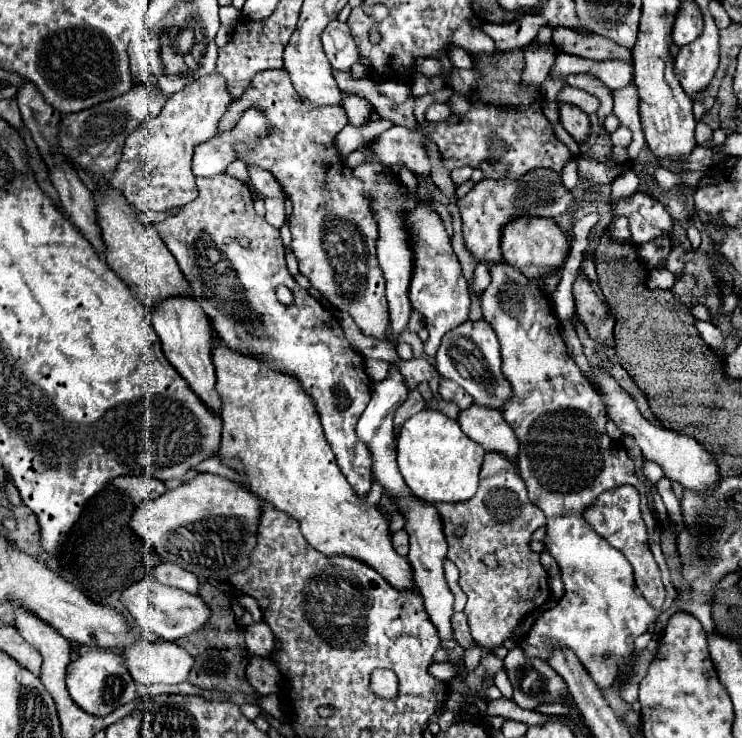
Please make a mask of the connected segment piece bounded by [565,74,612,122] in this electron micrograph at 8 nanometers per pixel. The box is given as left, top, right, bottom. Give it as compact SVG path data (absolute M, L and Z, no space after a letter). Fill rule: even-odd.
M570 74L565 79L566 84L574 84L576 88L584 88L586 92L590 92L590 94L594 94L598 100L600 100L600 122L604 122L604 118L606 118L606 114L610 114L612 112L612 94L610 94L610 90L598 80L598 78L594 78L594 76L590 76L590 74Z

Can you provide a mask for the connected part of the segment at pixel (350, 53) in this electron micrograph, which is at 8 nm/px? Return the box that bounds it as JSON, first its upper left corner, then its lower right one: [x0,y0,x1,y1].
[322,22,360,70]

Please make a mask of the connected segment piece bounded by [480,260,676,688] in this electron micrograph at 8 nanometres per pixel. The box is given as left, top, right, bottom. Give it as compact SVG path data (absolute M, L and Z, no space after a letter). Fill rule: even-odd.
M498 262L490 268L492 282L480 296L482 300L482 318L492 326L492 330L498 336L500 348L502 348L502 372L508 378L512 386L512 400L506 402L506 408L502 412L504 420L510 424L510 428L516 432L520 440L520 454L518 454L518 472L520 478L526 482L530 502L536 504L546 514L546 530L548 530L548 542L546 548L552 552L556 562L560 564L562 582L564 582L564 596L552 610L546 610L538 616L534 628L530 634L520 642L528 658L542 658L546 660L548 654L552 654L552 644L548 640L556 640L560 646L568 646L574 650L574 654L580 658L580 662L586 666L594 682L598 682L600 688L612 686L616 678L616 660L626 658L634 650L634 638L644 634L648 624L652 624L664 610L670 608L676 588L670 582L670 572L666 568L662 550L660 550L660 526L654 518L654 514L648 508L646 500L646 486L636 476L634 462L630 462L628 452L624 446L620 446L620 452L616 450L612 438L606 434L606 422L608 416L604 412L604 404L600 404L598 392L592 388L588 378L580 372L576 362L568 356L566 344L560 336L560 320L552 314L548 294L540 288L540 280L526 280L526 276L512 268L508 262ZM630 484L640 494L640 510L642 518L648 528L648 544L650 552L654 554L654 560L662 572L662 582L666 586L666 600L662 608L652 608L642 592L638 590L634 582L634 572L628 560L624 560L624 554L616 548L612 548L604 538L600 538L592 528L588 528L586 520L580 516L584 508L602 492L612 490L616 486Z

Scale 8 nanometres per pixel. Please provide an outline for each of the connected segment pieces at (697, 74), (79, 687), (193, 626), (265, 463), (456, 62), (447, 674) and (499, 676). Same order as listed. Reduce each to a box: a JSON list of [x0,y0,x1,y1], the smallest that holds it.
[[676,10,718,96],[66,650,136,716],[120,578,210,640],[212,338,412,590],[448,48,472,68],[428,664,456,680],[493,670,513,700]]

